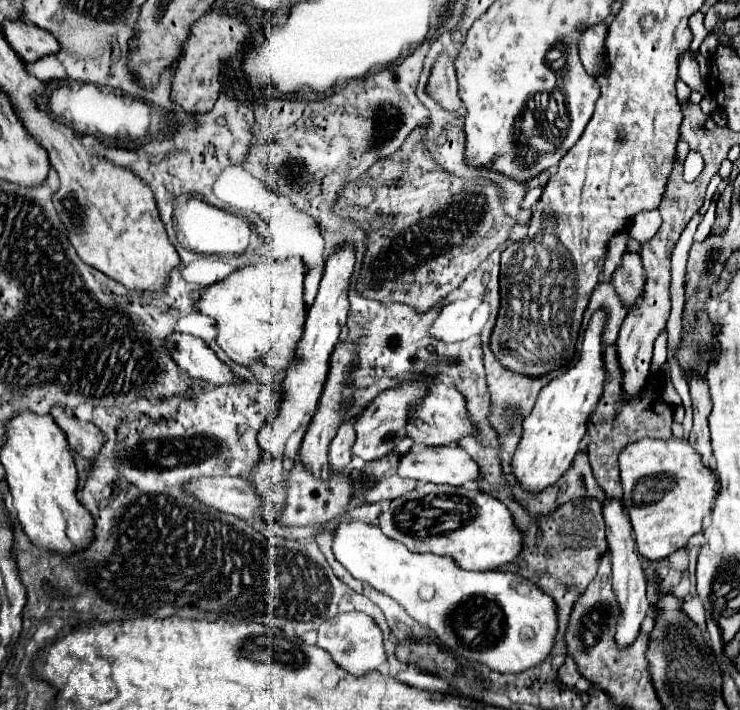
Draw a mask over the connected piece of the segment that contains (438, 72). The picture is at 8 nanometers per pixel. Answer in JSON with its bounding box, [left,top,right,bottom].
[426,53,466,115]

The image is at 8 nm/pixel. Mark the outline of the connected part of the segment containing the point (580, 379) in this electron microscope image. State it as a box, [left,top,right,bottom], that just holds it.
[512,311,606,493]

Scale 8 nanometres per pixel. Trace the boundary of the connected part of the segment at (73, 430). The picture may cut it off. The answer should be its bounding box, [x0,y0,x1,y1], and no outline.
[50,405,104,461]

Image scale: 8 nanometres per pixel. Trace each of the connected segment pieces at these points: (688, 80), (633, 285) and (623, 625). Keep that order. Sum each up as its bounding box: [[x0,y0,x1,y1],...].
[[680,57,708,93],[612,253,644,309],[602,495,650,649]]

